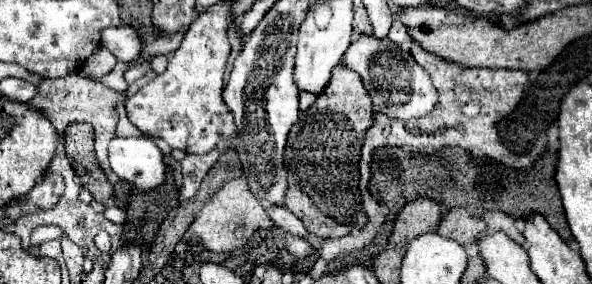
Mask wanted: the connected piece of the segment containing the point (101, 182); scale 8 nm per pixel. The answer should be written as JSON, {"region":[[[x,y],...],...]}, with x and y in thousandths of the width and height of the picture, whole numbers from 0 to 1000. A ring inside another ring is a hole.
{"region":[[[125,430],[108,465],[115,563],[139,634],[139,655],[159,690],[162,711],[179,711],[189,697],[189,648],[179,634],[159,542],[159,458],[152,437]]]}

